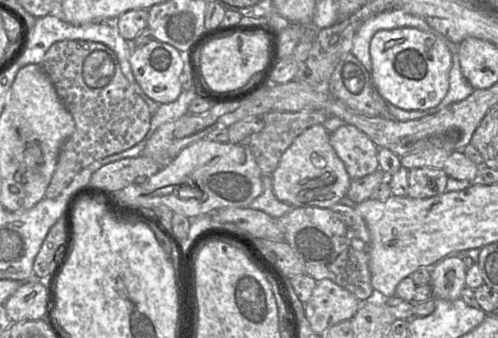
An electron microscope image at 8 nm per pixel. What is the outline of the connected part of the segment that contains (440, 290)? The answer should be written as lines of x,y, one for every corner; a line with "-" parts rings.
449,255
436,263
430,273
433,299
456,300
466,287
467,269
461,258

